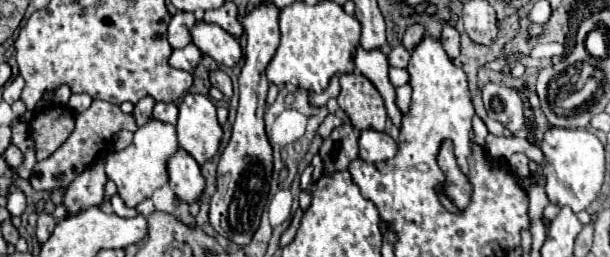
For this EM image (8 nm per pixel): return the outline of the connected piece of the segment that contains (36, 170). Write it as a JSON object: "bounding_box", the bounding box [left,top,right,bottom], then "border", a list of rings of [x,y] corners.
{"bounding_box":[30,100,138,192],"border":[[[94,100],[92,106],[86,112],[76,116],[76,128],[68,136],[68,140],[50,158],[46,158],[42,162],[36,162],[36,166],[32,168],[32,174],[30,174],[32,188],[50,192],[50,190],[54,190],[58,186],[72,184],[72,180],[80,172],[84,172],[90,166],[90,162],[96,162],[106,152],[106,148],[110,148],[112,138],[114,138],[116,132],[120,132],[120,130],[134,132],[136,128],[138,126],[136,126],[136,120],[134,120],[132,114],[124,114],[120,110],[120,106],[116,106],[116,104]]]}

